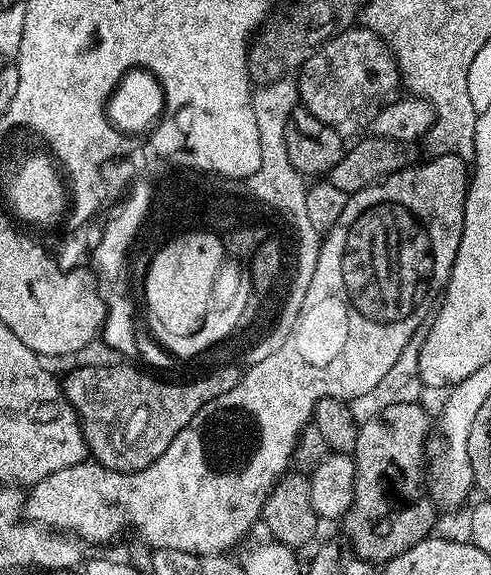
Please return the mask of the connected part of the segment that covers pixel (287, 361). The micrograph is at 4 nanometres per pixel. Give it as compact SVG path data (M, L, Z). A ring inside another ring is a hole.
M444 153L440 157L432 156L427 160L431 161L425 162L426 160L424 160L422 163L410 165L408 169L402 169L399 173L394 173L383 181L378 181L376 185L370 185L368 189L348 196L345 211L341 211L341 219L337 219L337 223L332 229L327 230L322 238L317 269L313 279L310 280L305 303L302 304L301 311L296 313L291 333L285 339L285 343L281 343L281 347L277 347L277 351L273 351L273 355L261 359L261 363L247 365L242 370L237 387L233 387L233 391L225 391L221 395L217 395L217 399L205 403L205 407L201 407L201 411L197 411L197 415L193 415L193 419L189 419L187 426L173 439L173 443L169 443L169 447L165 447L165 451L156 461L149 463L149 467L132 473L113 471L109 467L100 465L94 459L82 461L73 467L65 467L61 471L53 471L53 475L30 486L29 492L26 494L26 520L58 530L62 534L74 535L83 543L92 541L95 545L101 544L102 541L113 540L118 533L125 532L132 525L140 533L136 534L150 545L152 550L176 549L177 551L200 553L203 557L223 555L231 551L227 549L233 548L254 527L255 521L257 525L262 518L265 499L271 494L280 477L288 472L295 456L295 444L299 441L304 427L314 418L317 403L326 397L335 397L338 401L350 403L356 397L373 391L373 387L377 387L377 383L381 383L381 379L385 379L385 375L396 372L398 365L395 364L402 359L407 344L414 339L415 332L417 332L417 337L421 326L428 320L432 310L436 308L451 274L457 247L461 243L461 231L465 223L469 165L462 156L450 153Z

